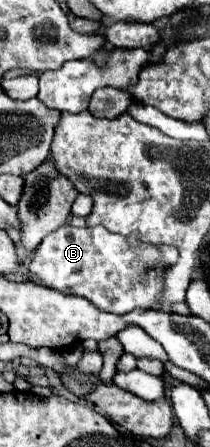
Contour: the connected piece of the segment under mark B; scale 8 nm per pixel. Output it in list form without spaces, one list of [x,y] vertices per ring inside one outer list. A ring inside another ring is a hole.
[[[71,224],[47,234],[29,262],[33,282],[67,296],[81,296],[103,312],[127,314],[135,308],[151,308],[161,302],[165,288],[163,252],[159,246],[143,242],[139,234],[113,234],[103,226],[77,228]]]

